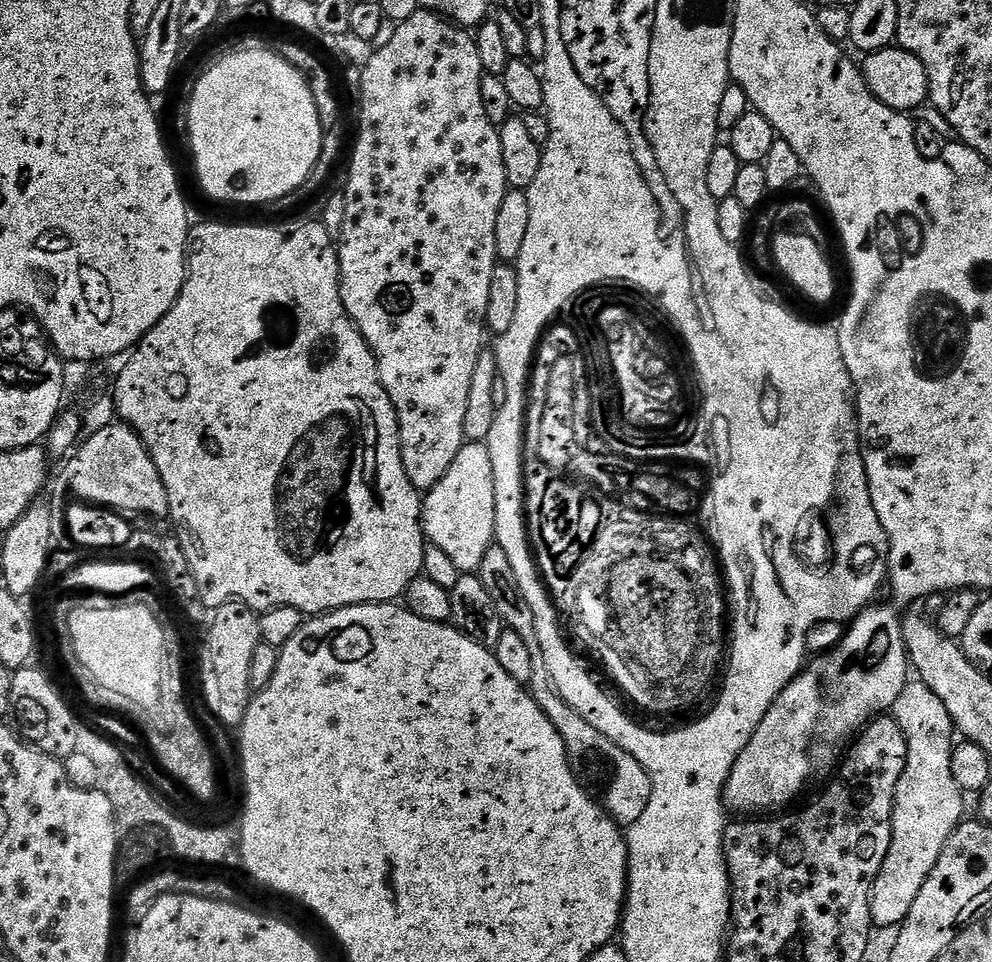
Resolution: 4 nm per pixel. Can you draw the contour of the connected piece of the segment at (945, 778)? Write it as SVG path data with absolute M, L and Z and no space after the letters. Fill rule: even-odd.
M909 683L899 695L892 709L893 719L902 726L907 742L906 769L898 782L895 791L894 814L892 815L892 841L890 850L882 862L882 870L878 870L878 878L872 884L872 897L870 898L870 914L872 923L877 929L892 928L903 925L904 919L910 914L914 906L914 898L922 894L922 886L926 886L926 878L934 870L946 842L956 832L965 819L964 800L965 793L954 782L954 774L950 774L950 758L954 747L954 725L942 700L929 687L919 683Z

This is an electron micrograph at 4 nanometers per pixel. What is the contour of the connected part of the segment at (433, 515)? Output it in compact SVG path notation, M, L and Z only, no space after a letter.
M465 443L450 470L423 497L422 523L427 543L447 554L461 574L479 573L482 560L496 539L494 466L490 466L487 443Z

